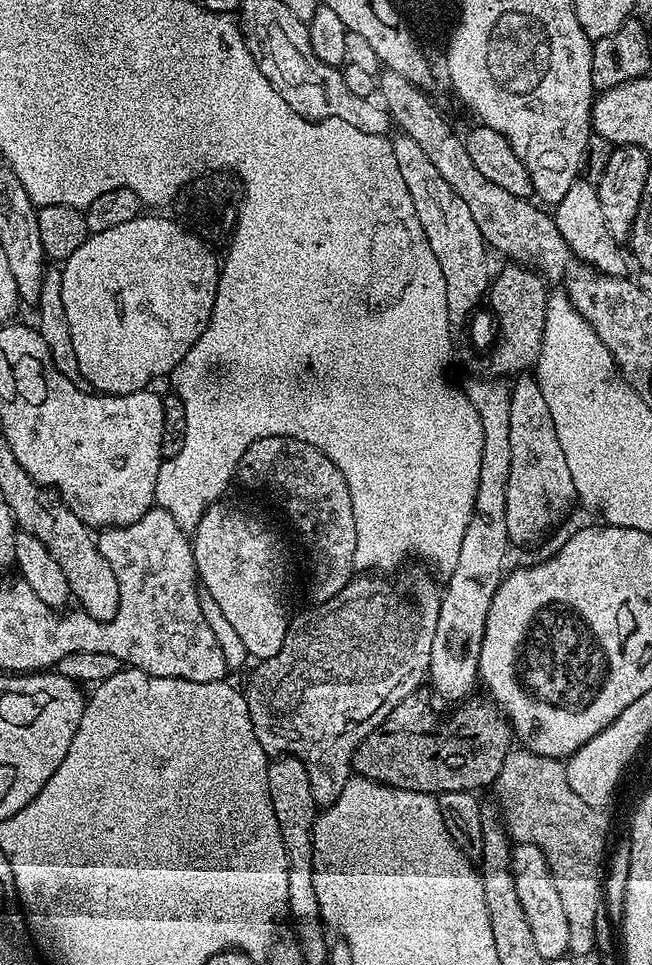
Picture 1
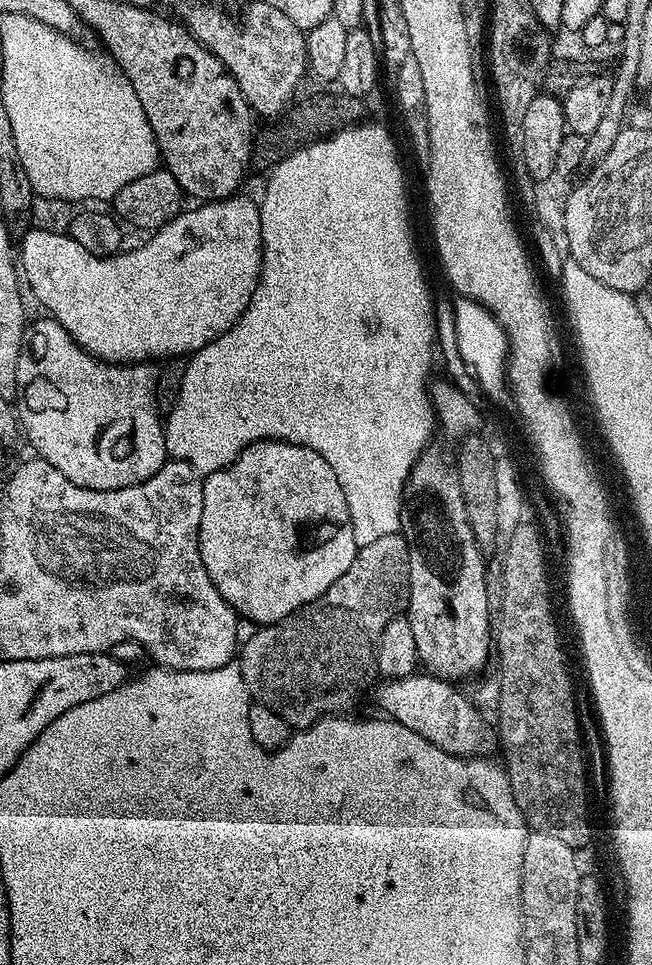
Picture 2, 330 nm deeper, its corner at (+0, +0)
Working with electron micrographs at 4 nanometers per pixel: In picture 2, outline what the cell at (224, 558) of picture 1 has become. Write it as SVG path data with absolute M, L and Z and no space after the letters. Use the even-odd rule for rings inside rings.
M259 440L242 450L242 454L230 466L217 472L209 472L203 477L204 489L202 490L202 522L200 523L200 553L202 562L206 566L206 574L214 582L218 594L230 607L236 611L237 617L253 620L253 625L276 624L284 620L290 613L298 611L305 604L314 602L330 586L350 570L350 562L356 557L356 543L354 542L354 526L350 522L350 506L346 506L346 494L342 494L342 486L338 486L338 477L334 470L330 470L330 462L322 458L314 450L306 446L288 444L284 440Z

